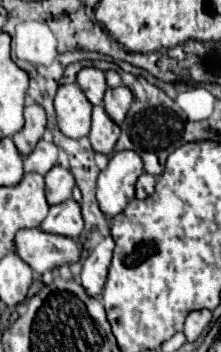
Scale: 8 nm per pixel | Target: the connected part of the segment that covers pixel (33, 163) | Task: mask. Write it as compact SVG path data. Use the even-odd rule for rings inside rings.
M39 140L37 148L25 158L25 172L37 172L47 174L57 164L57 146L53 142Z

